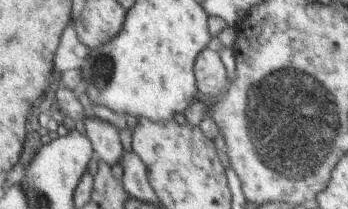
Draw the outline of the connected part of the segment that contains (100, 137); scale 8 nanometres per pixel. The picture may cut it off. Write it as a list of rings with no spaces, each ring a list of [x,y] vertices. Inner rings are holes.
[[[84,116],[84,126],[87,136],[95,145],[97,160],[114,166],[122,158],[123,148],[120,140],[120,130],[99,117]]]

